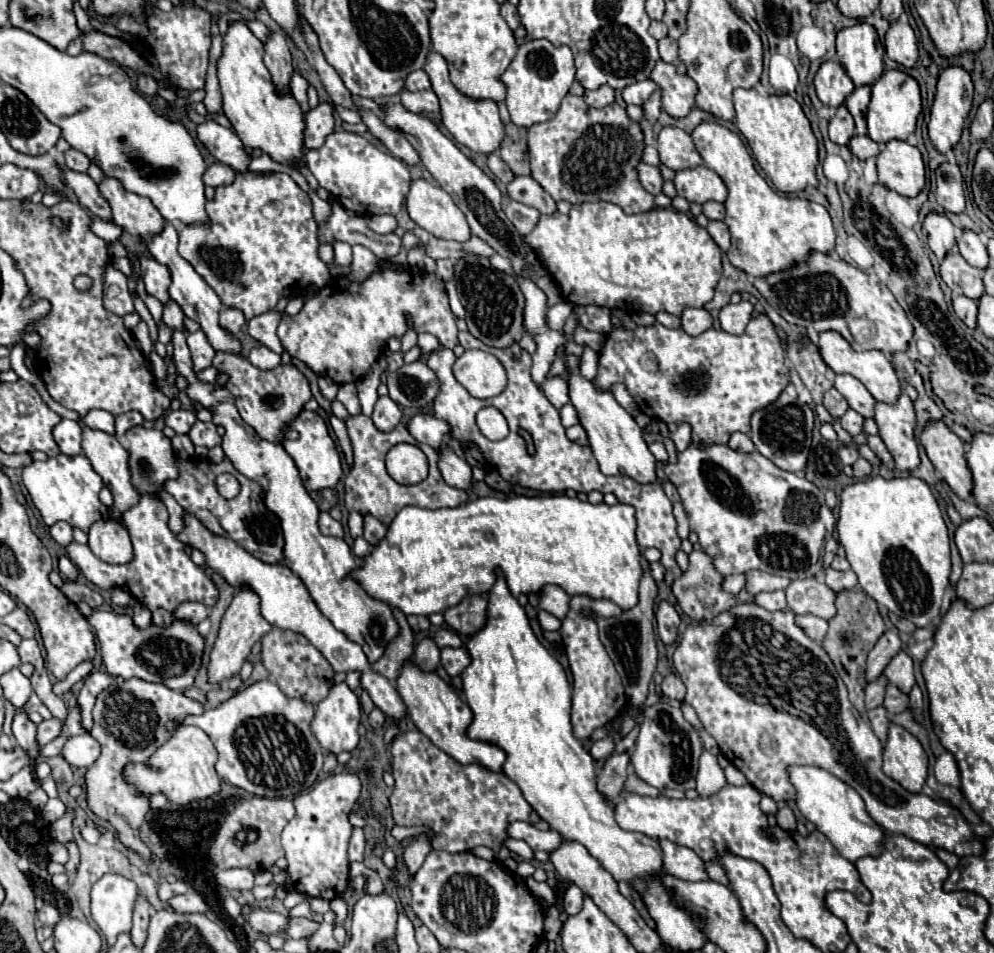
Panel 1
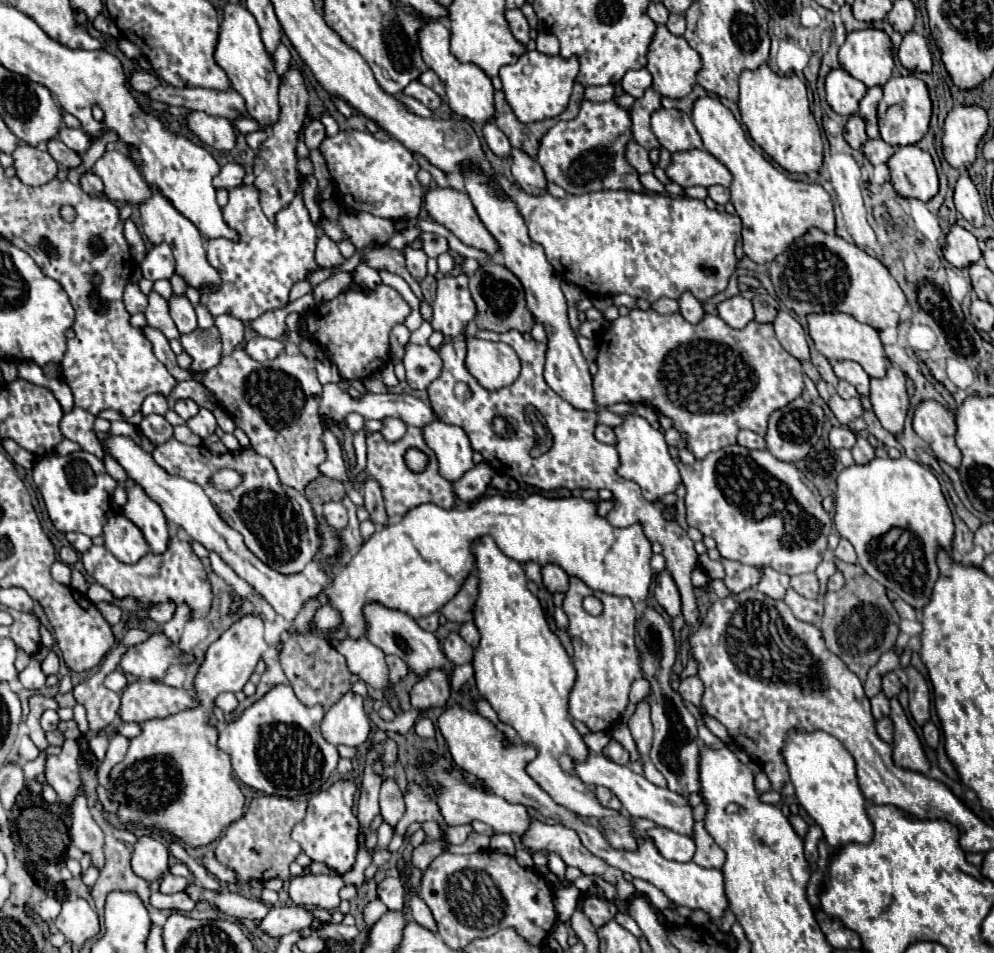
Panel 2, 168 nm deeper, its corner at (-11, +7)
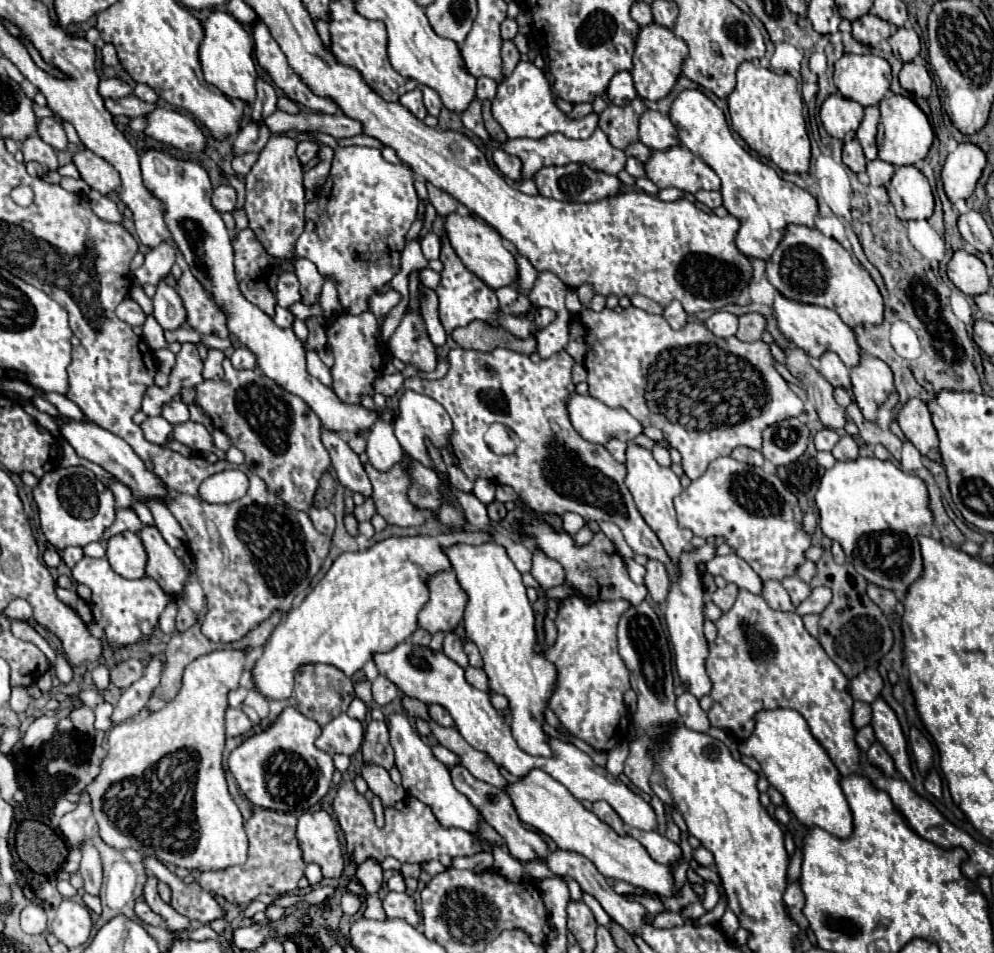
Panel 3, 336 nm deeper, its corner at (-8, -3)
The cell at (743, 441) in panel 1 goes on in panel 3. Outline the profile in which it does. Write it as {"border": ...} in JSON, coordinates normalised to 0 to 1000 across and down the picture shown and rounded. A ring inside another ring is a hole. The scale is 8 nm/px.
{"border":[[[739,469],[735,480],[739,480],[745,486],[752,486],[752,488],[768,488],[766,473],[760,473],[756,469]]]}

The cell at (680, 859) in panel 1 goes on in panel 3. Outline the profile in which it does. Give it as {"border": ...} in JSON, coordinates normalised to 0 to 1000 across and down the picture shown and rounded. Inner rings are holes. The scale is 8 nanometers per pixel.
{"border":[[[635,870],[633,876],[637,876],[655,897],[655,901],[661,901],[665,908],[679,908],[685,901],[685,889],[671,878],[663,876],[661,872],[645,872]]]}

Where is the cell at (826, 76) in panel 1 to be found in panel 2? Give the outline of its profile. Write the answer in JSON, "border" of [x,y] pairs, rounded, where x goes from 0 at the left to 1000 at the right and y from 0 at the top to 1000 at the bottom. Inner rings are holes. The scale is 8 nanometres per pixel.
{"border":[[[839,72],[831,79],[831,106],[847,123],[857,123],[863,116],[863,108],[871,98],[871,89],[849,72]]]}

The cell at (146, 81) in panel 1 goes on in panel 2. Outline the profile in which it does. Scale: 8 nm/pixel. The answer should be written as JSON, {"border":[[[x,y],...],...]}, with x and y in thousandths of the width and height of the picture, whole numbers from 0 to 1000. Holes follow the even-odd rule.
{"border":[[[137,75],[137,77],[129,83],[129,87],[131,87],[133,93],[147,98],[147,95],[159,91],[159,89],[161,89],[161,83],[159,83],[155,77],[147,77],[147,75],[141,75],[141,77],[139,77],[139,75]]]}

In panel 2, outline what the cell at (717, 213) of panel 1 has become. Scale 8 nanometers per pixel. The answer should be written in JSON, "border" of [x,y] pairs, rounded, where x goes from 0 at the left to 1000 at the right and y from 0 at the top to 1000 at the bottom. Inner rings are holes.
{"border":[[[716,194],[716,196],[712,196],[712,207],[716,207],[716,211],[718,211],[718,213],[730,215],[730,213],[734,211],[734,200],[732,200],[732,196]]]}

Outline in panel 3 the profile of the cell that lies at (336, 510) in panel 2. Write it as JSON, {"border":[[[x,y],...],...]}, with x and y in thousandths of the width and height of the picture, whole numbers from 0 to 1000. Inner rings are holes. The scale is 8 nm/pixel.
{"border":[[[313,532],[311,534],[311,542],[317,551],[317,555],[325,561],[335,561],[337,557],[337,540],[331,536],[331,534],[319,534],[319,532]]]}

